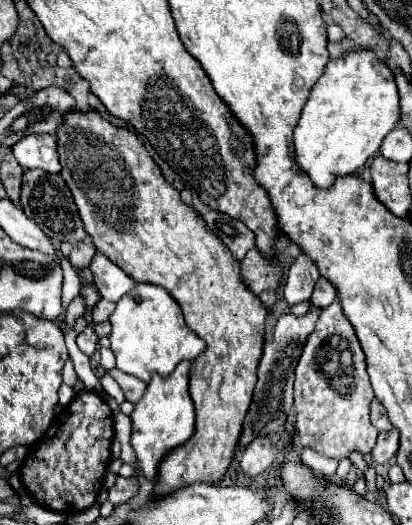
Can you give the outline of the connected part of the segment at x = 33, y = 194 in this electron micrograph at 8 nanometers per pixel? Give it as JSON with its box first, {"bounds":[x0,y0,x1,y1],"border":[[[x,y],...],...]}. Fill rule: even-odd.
{"bounds":[22,170,86,242],"border":[[[26,170],[22,178],[22,210],[24,214],[34,220],[42,232],[56,240],[56,242],[80,242],[86,240],[86,230],[82,226],[82,220],[78,216],[78,208],[74,204],[72,192],[62,180],[60,174],[42,172],[42,170]]]}

